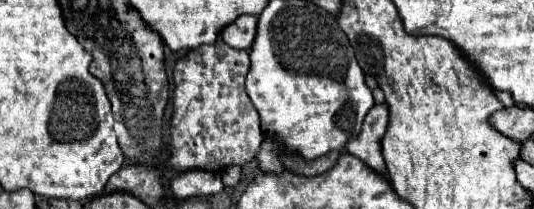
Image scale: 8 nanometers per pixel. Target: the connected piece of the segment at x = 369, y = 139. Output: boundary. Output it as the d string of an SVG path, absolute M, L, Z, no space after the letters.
M385 102L375 104L365 116L361 134L353 136L345 146L349 154L361 158L367 166L371 166L375 172L381 174L385 174L385 162L381 156L381 138L387 130L387 122L389 122L389 106Z

